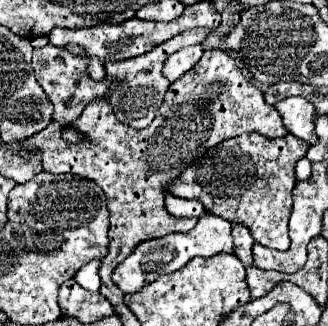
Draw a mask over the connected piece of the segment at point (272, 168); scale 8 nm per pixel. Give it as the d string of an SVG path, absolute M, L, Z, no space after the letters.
M246 132L230 138L204 156L200 156L186 172L168 184L168 192L180 198L202 200L208 212L222 216L234 224L250 228L256 242L266 248L284 250L290 246L288 218L292 208L292 188L296 184L296 160L306 154L310 144L288 134L282 138L266 138L258 132Z

